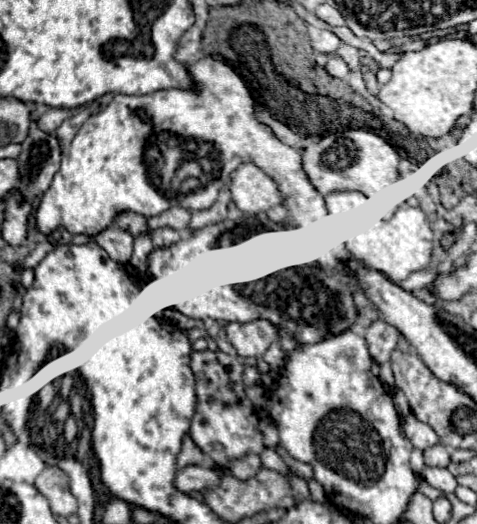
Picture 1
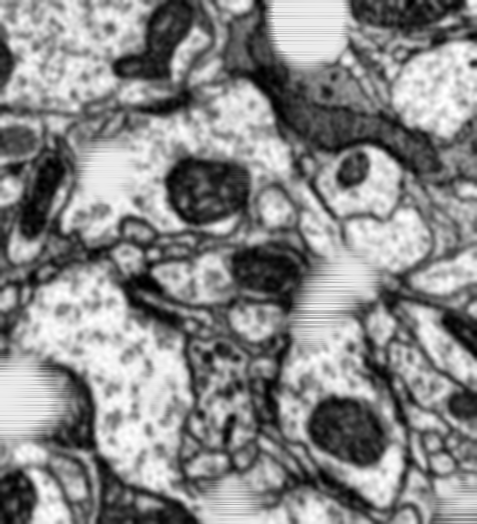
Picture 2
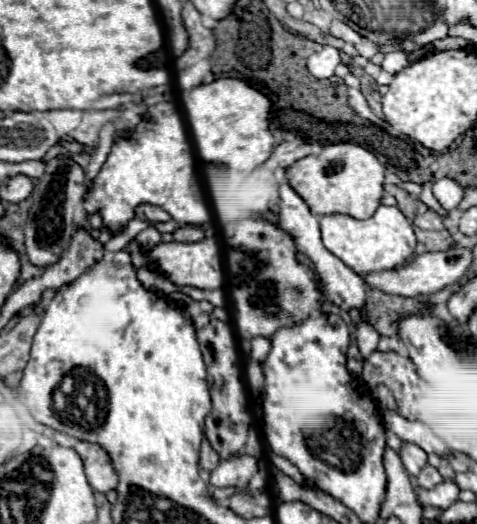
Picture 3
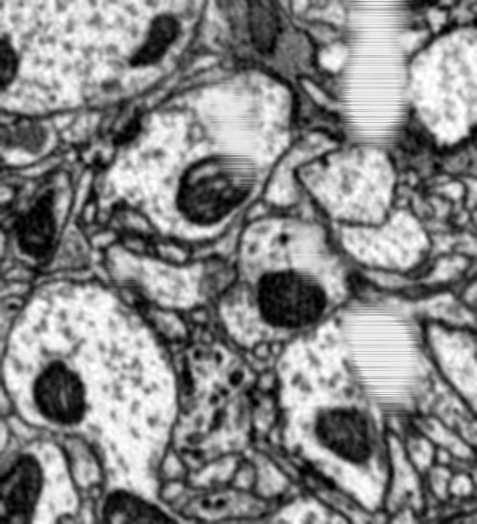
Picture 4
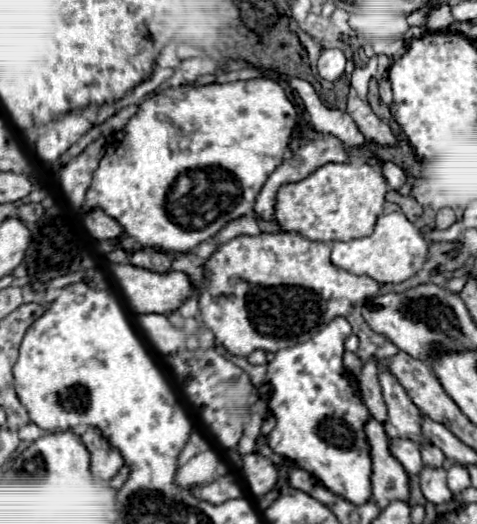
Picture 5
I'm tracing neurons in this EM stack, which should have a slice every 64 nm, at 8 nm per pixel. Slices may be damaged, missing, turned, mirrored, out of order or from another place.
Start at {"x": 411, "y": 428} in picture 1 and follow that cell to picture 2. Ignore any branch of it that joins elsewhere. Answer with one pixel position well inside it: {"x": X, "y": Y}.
{"x": 424, "y": 421}

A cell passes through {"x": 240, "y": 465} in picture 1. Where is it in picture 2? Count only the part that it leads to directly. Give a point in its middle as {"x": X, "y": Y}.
{"x": 242, "y": 459}

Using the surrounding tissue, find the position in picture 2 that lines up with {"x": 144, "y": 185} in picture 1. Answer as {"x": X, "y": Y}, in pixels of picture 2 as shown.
{"x": 164, "y": 207}

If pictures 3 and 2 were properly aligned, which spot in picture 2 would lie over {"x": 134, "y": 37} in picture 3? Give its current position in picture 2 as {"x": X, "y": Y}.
{"x": 121, "y": 40}

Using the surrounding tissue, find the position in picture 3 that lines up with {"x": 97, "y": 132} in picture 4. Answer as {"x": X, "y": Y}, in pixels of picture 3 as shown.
{"x": 103, "y": 128}

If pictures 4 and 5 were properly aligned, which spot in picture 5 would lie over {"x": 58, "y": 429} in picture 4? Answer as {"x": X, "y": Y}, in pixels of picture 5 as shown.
{"x": 68, "y": 428}

